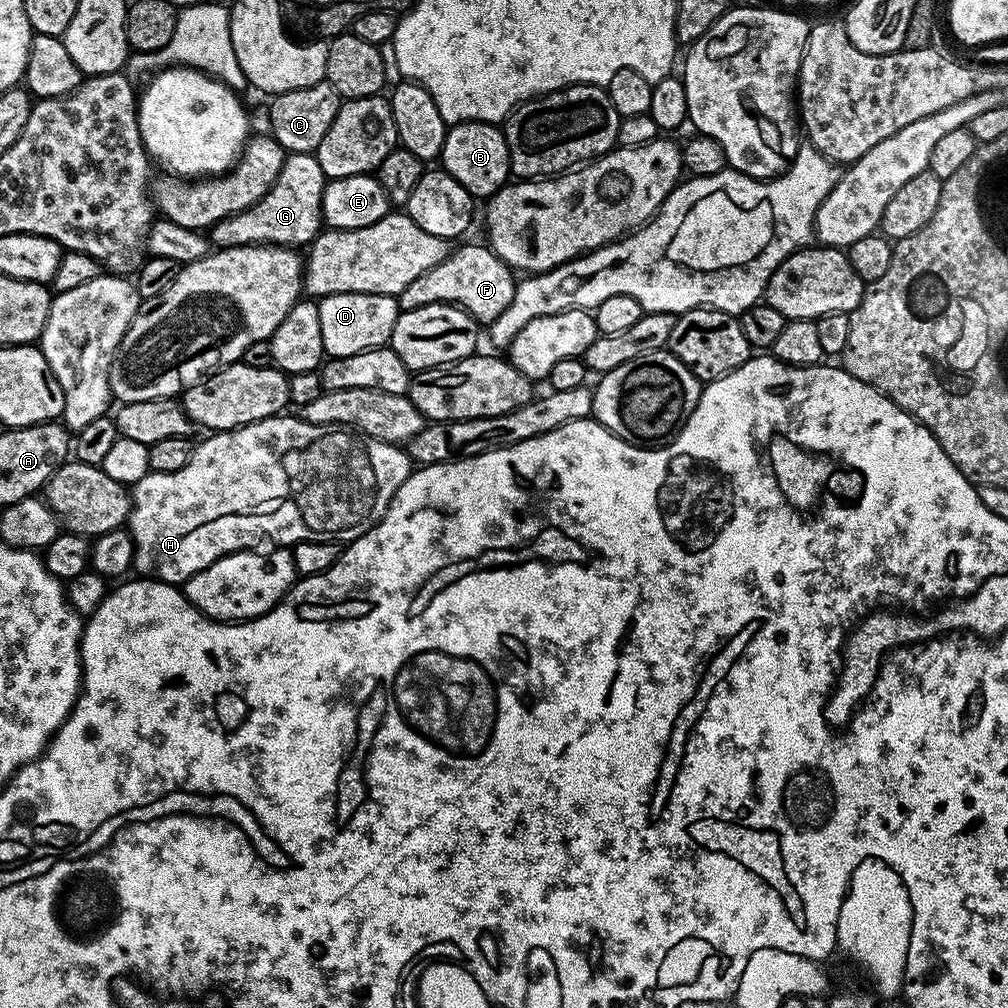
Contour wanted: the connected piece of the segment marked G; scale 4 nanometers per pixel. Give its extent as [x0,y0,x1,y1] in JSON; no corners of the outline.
[210,152,326,249]

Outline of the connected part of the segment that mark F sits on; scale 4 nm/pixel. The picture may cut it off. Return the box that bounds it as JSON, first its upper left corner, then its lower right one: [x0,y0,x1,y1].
[398,244,518,322]

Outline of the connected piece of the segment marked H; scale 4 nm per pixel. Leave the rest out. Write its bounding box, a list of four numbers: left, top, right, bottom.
[126,415,414,586]

